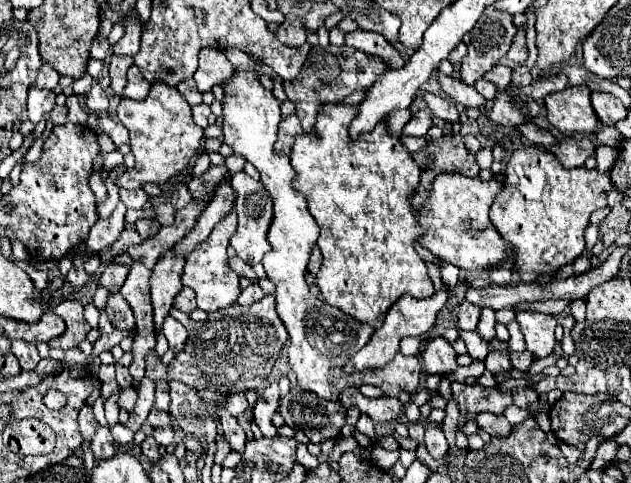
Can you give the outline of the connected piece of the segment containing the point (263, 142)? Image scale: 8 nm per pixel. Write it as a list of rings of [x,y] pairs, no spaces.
[[[234,67],[232,77],[224,81],[222,105],[224,143],[228,143],[234,153],[242,155],[258,169],[260,181],[264,183],[274,201],[274,219],[268,231],[272,251],[264,255],[262,265],[266,269],[268,279],[276,283],[276,309],[290,335],[288,359],[292,371],[298,377],[298,385],[306,391],[314,391],[322,399],[338,399],[338,395],[346,387],[360,387],[364,383],[380,387],[390,397],[398,397],[402,391],[416,391],[416,383],[420,383],[418,357],[396,355],[392,363],[380,367],[378,371],[362,371],[350,375],[342,371],[344,365],[352,359],[352,355],[366,345],[366,341],[374,333],[374,327],[352,319],[344,311],[328,305],[326,301],[310,295],[308,291],[304,273],[310,259],[310,249],[316,245],[318,239],[318,225],[314,217],[306,211],[304,195],[294,191],[294,171],[290,159],[274,153],[276,131],[278,123],[282,121],[280,103],[276,101],[272,91],[262,87],[256,71]]]

